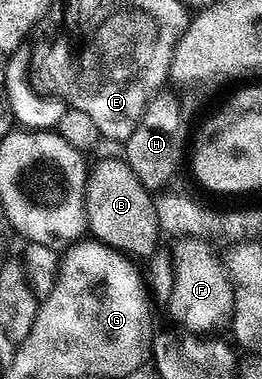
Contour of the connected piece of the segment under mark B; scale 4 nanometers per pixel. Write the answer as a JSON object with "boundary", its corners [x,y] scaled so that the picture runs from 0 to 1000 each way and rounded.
{"boundary":[[[466,414],[393,417],[344,441],[324,507],[332,602],[351,631],[466,660],[531,686],[573,683],[611,646],[615,604],[580,504],[492,443]]]}

